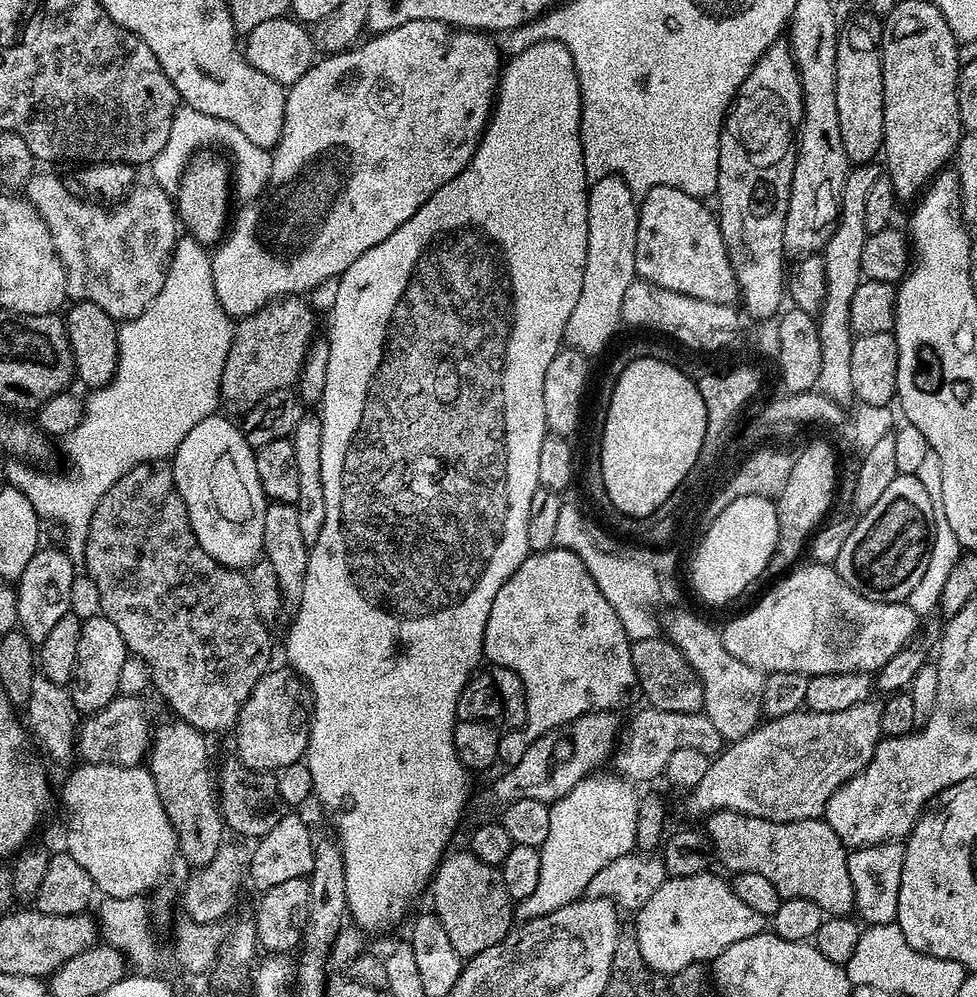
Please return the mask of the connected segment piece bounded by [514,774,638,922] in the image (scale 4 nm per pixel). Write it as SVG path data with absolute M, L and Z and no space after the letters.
M593 774L587 776L570 794L566 794L560 800L551 801L548 813L550 814L550 834L540 850L542 858L542 874L538 882L538 890L530 894L530 898L519 901L514 908L514 916L517 921L533 920L539 916L548 916L554 910L562 906L572 904L581 899L588 891L590 878L602 870L602 866L610 866L614 858L622 858L629 855L636 848L636 819L638 818L638 792L633 785L619 775L600 776Z

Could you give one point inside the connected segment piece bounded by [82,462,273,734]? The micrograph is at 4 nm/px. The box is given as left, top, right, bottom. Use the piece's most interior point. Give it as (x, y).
(192, 622)

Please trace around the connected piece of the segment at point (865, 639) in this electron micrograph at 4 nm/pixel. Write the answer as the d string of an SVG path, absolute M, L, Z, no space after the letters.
M804 564L793 567L783 578L777 579L776 584L745 616L736 616L729 622L725 628L722 628L724 645L726 650L730 650L730 654L734 654L734 658L738 658L742 662L746 662L750 666L759 668L761 672L767 674L769 672L801 672L802 675L809 678L813 676L821 676L822 674L850 674L851 672L863 672L865 674L875 674L880 671L882 666L886 666L886 662L890 662L890 658L894 658L894 654L898 654L903 648L909 647L912 635L916 632L916 621L918 615L911 605L907 602L898 604L885 604L883 600L873 599L871 595L865 594L858 588L852 588L846 581L836 572L835 567L824 564Z

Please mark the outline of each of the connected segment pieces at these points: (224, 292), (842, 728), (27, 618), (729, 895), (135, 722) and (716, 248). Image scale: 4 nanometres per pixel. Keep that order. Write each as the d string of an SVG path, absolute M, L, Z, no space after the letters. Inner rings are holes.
M419 20L418 22L406 22L402 26L394 26L394 30L386 30L369 35L363 42L357 43L347 52L337 52L325 55L312 64L308 72L302 74L291 87L287 89L286 114L282 122L282 138L272 152L272 169L268 179L268 187L263 193L261 204L252 204L244 208L240 213L233 215L230 227L220 243L215 245L212 257L212 281L218 302L224 311L232 318L253 316L257 310L265 304L271 304L288 293L308 294L311 288L324 284L328 279L338 278L351 266L366 250L378 246L402 222L406 222L412 216L414 209L420 208L432 197L446 182L454 179L462 169L472 163L472 156L480 145L480 139L484 137L484 127L488 124L488 118L492 115L494 107L494 93L498 88L498 81L502 71L502 59L500 52L491 35L480 30L470 28L457 28L455 24L443 24L437 20ZM412 184L420 184L412 192ZM261 224L264 227L264 236L268 240L277 240L285 244L292 251L292 265L288 272L284 268L276 268L276 252L272 248L256 248L256 227Z
M869 702L850 706L850 710L838 710L834 714L801 710L761 723L749 736L731 741L712 760L710 770L706 770L702 782L691 789L689 810L703 814L741 812L747 816L774 820L778 824L823 817L828 799L872 761L876 746L882 739L880 710L879 703Z
M54 548L37 549L26 570L16 582L16 618L19 631L38 646L50 634L51 627L71 609L72 586L76 570L68 555Z
M711 871L703 872L697 876L673 876L665 880L662 886L658 886L658 890L654 890L654 894L650 894L650 898L635 913L636 916L636 932L634 939L638 942L638 950L640 956L644 959L644 963L654 972L662 972L665 974L675 974L681 972L686 966L691 964L704 964L715 960L718 954L722 954L722 950L726 950L730 946L734 946L734 942L742 942L742 938L750 938L754 934L765 931L766 917L758 914L758 910L750 910L750 906L746 906L746 902L742 902L742 898L738 898L738 894L734 894L731 883L727 879L723 880L720 876L712 876Z
M117 695L100 712L89 715L88 720L79 725L78 739L76 741L76 752L81 761L90 764L113 764L123 768L134 768L145 763L150 752L150 732L148 736L148 712L144 709L143 699L140 696Z
M654 186L643 193L639 201L638 238L636 239L636 274L643 280L661 284L675 292L684 292L688 296L698 296L704 300L723 301L724 287L730 280L728 247L724 244L724 235L720 229L717 213L707 208L699 196L691 196L670 186Z

